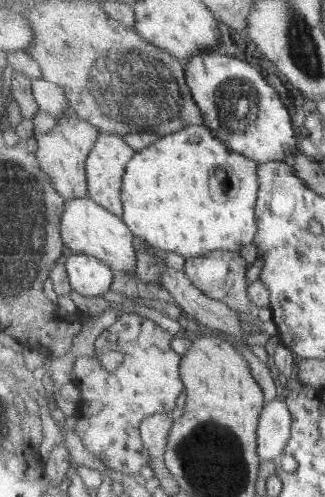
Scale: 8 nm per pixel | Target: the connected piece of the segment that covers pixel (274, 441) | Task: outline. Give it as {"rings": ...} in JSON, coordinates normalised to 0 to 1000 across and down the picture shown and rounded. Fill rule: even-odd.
{"rings":[[[880,805],[818,807],[794,851],[794,911],[803,928],[855,928],[898,881],[902,837]]]}

